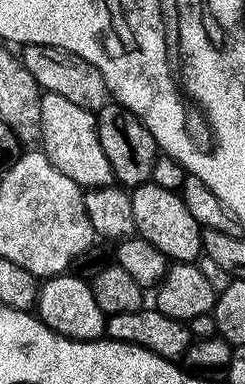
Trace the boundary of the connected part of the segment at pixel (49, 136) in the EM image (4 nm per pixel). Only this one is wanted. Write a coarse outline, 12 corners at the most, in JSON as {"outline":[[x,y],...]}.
{"outline":[[42,94],[39,143],[82,189],[114,182],[96,114]]}

